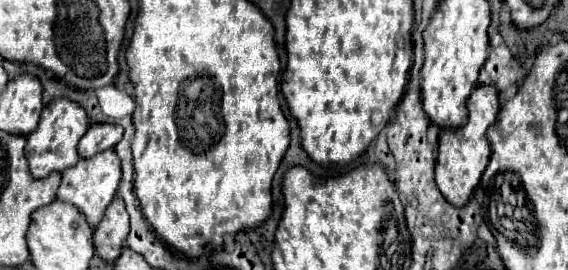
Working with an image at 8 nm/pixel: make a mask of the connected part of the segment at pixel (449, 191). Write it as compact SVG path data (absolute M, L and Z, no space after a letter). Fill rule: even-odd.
M479 85L469 97L469 123L463 129L441 131L439 135L439 157L435 165L435 181L439 191L445 195L445 199L451 201L451 205L455 207L463 207L481 181L481 175L491 155L487 129L495 123L499 109L501 103L499 103L497 89L493 85Z

